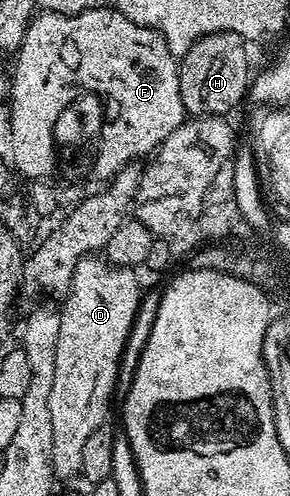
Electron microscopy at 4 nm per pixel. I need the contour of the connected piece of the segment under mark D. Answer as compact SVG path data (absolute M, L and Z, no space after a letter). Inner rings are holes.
M100 257L78 261L60 311L60 332L56 346L54 386L50 388L50 433L52 434L52 474L57 480L77 478L82 465L82 445L94 429L105 426L108 402L116 387L116 370L124 342L132 331L136 310L140 307L140 283L130 267L117 267Z

